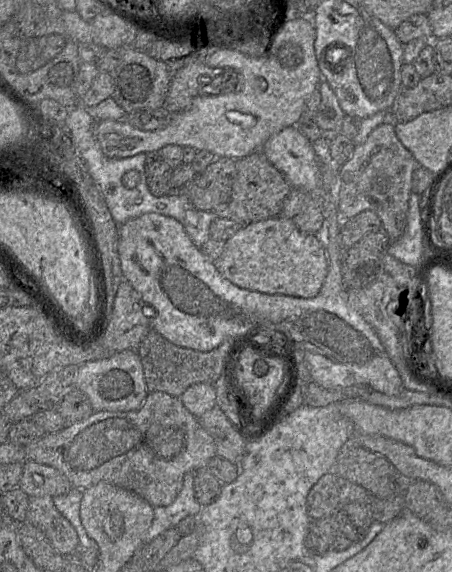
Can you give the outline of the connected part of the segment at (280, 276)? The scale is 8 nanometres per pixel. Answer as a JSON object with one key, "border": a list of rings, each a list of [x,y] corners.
{"border":[[[281,215],[244,225],[225,242],[223,253],[214,264],[223,277],[240,288],[300,298],[316,297],[328,270],[318,235],[301,232]]]}

